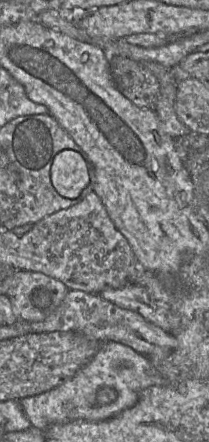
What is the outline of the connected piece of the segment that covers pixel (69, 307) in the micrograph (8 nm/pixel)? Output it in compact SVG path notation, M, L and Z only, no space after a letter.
M69 290L59 307L40 322L27 323L31 332L67 332L72 331L93 338L101 343L115 341L129 346L137 353L149 358L155 350L172 351L176 339L160 327L144 319L135 311L123 309L98 294L80 290Z

